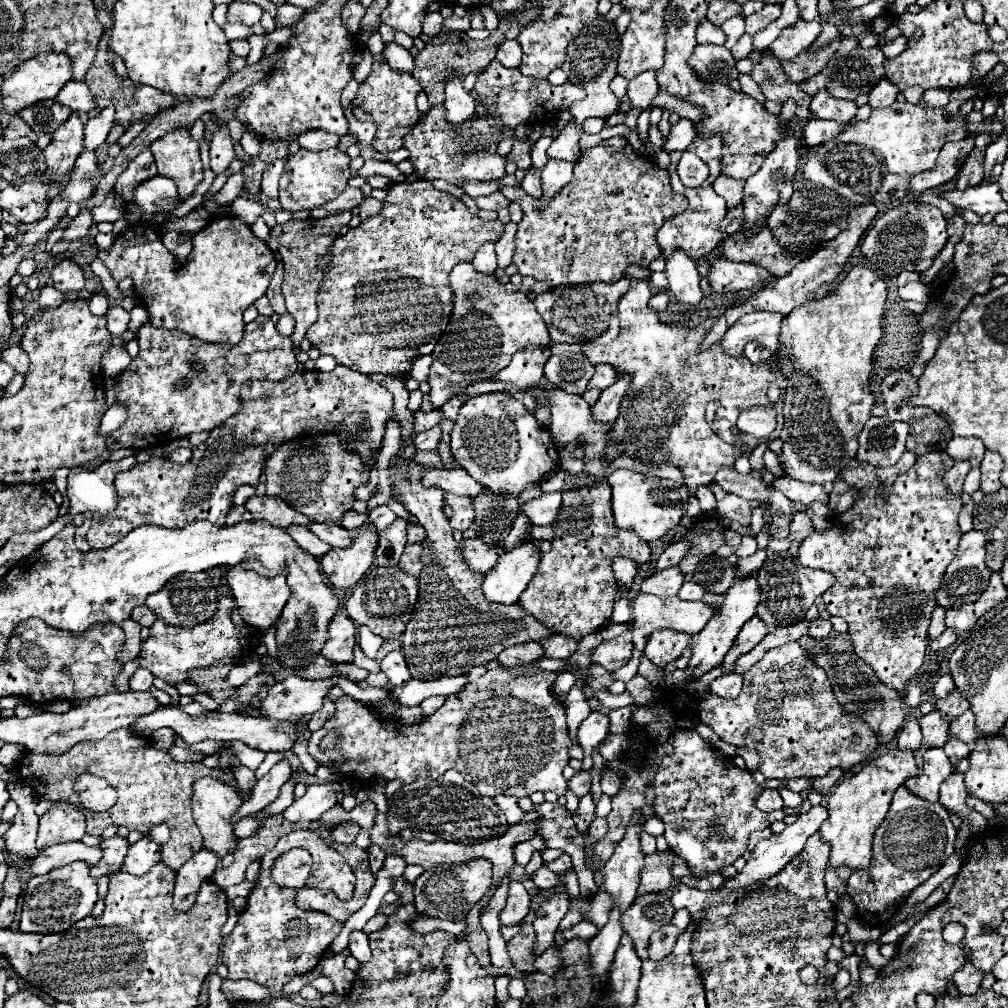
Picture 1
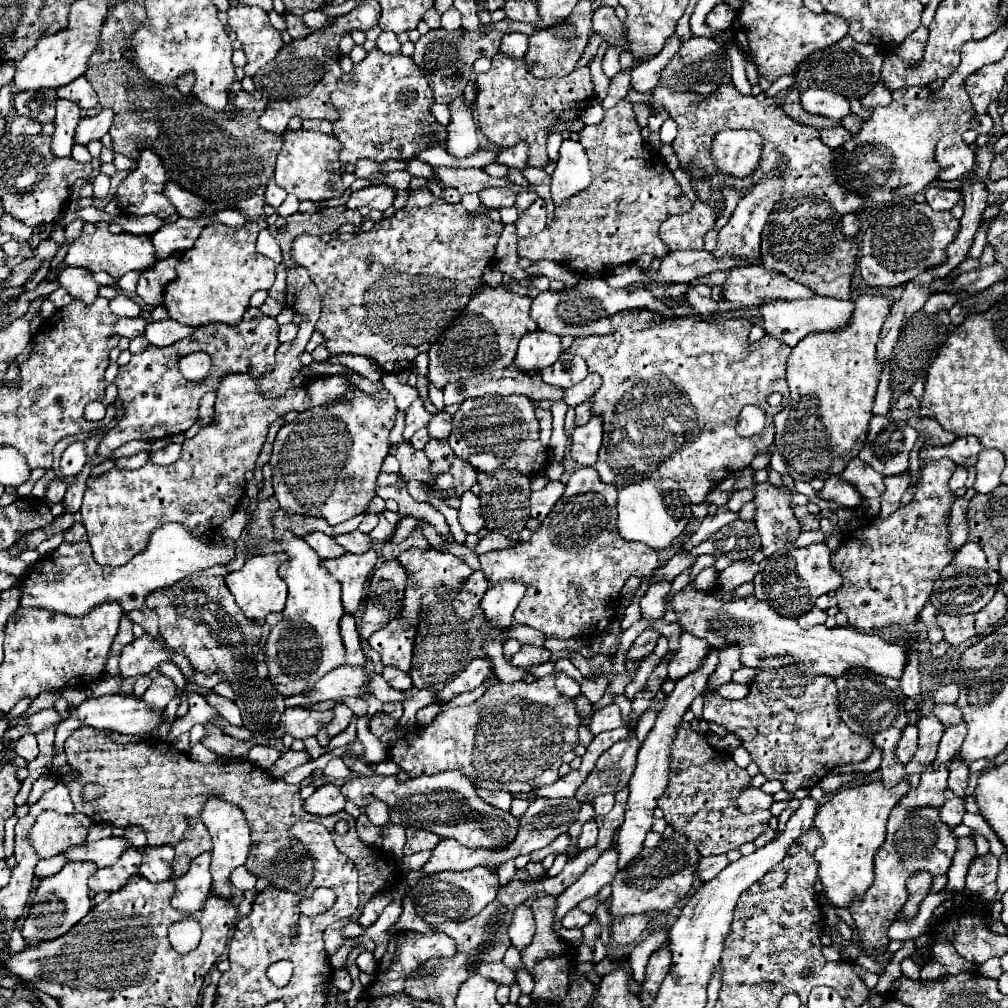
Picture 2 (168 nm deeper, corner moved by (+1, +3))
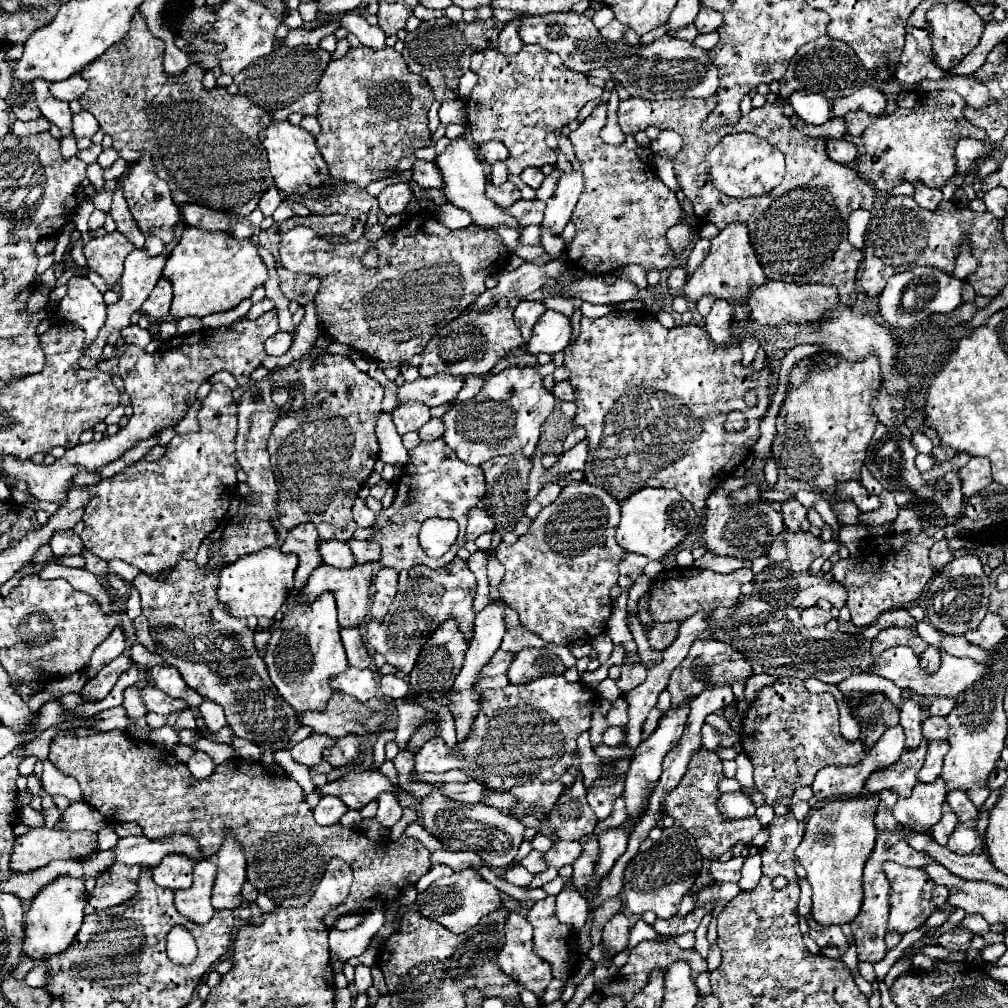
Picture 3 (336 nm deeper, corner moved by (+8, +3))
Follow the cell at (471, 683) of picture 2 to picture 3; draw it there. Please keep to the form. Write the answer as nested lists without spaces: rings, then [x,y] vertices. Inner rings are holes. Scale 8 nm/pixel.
[[[498,650],[492,660],[488,662],[488,666],[482,668],[480,676],[498,676],[498,674],[506,674],[508,672],[508,666],[512,664],[514,660],[514,654],[512,652],[504,652],[504,650]]]

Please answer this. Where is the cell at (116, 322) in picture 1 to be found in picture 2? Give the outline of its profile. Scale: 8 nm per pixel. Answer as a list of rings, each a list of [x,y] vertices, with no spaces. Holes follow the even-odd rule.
[[[137,316],[137,318],[119,318],[115,322],[115,334],[119,336],[127,336],[127,338],[135,338],[139,334],[143,334],[147,320]]]

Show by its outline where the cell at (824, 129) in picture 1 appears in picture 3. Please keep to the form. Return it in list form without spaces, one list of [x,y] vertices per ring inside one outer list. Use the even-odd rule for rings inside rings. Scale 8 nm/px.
[[[828,140],[828,156],[840,164],[852,164],[858,156],[858,150],[852,142],[846,140]]]

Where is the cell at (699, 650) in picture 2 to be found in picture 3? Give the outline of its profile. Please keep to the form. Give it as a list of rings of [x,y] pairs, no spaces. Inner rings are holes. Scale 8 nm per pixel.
[[[712,638],[710,640],[696,640],[690,646],[688,658],[684,658],[684,662],[680,666],[676,666],[676,670],[672,670],[672,676],[668,682],[672,706],[680,706],[680,702],[696,698],[696,694],[700,694],[708,686],[724,686],[724,684],[732,686],[736,680],[746,680],[752,674],[754,674],[752,666],[734,646],[720,642],[720,640],[712,640]]]

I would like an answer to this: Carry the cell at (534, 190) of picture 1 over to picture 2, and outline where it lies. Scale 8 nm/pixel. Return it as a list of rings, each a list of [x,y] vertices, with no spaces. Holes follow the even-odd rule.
[[[527,166],[527,168],[523,170],[523,176],[525,176],[525,180],[527,180],[529,184],[535,184],[535,186],[539,186],[539,184],[549,184],[549,182],[551,182],[551,176],[549,176],[543,168],[531,168],[531,166]]]

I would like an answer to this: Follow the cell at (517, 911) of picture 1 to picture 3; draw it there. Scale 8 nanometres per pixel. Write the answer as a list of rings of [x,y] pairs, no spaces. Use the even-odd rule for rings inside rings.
[[[512,912],[506,920],[506,942],[496,962],[506,976],[540,996],[552,980],[552,968],[532,950],[532,944],[530,922],[522,914]]]

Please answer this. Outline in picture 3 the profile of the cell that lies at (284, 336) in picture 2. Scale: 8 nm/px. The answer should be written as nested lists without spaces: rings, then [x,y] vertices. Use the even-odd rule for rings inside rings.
[[[278,332],[278,334],[274,334],[272,338],[266,340],[266,354],[282,356],[290,350],[290,346],[292,346],[292,336],[286,334],[286,332]]]

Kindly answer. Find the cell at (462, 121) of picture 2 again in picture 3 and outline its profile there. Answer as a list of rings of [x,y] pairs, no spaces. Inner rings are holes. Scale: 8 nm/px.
[[[460,138],[460,140],[452,140],[448,144],[448,148],[436,158],[436,166],[444,178],[444,194],[446,194],[446,200],[458,208],[464,208],[472,214],[472,222],[478,224],[478,226],[484,226],[484,228],[496,228],[500,224],[504,226],[510,226],[510,228],[516,228],[522,232],[520,226],[516,226],[516,218],[510,218],[510,214],[496,206],[492,200],[486,198],[484,190],[486,190],[486,174],[484,174],[484,166],[482,162],[476,158],[476,152],[474,148],[468,144],[466,138]]]

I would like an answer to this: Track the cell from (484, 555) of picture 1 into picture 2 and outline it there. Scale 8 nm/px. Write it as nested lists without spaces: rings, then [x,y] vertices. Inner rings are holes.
[[[581,468],[571,474],[563,496],[541,522],[539,530],[527,542],[517,542],[509,550],[493,550],[479,556],[481,570],[489,582],[503,582],[509,578],[523,580],[527,592],[513,614],[513,622],[527,624],[545,632],[549,638],[599,636],[617,616],[617,600],[627,578],[649,578],[657,570],[657,552],[643,542],[627,542],[617,534],[617,488],[605,484],[593,468]]]

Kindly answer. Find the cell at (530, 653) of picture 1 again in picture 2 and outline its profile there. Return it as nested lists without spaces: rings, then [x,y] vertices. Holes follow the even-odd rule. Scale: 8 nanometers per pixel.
[[[523,644],[521,650],[509,660],[511,666],[521,666],[521,668],[529,668],[529,666],[537,666],[547,662],[551,656],[551,652],[547,648],[537,648],[531,644]]]

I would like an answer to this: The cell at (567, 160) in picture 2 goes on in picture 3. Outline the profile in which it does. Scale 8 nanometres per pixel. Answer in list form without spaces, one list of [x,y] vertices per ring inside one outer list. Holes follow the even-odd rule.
[[[562,172],[554,196],[546,202],[546,214],[542,226],[548,228],[554,236],[560,236],[568,224],[572,210],[584,190],[584,178],[580,172]]]

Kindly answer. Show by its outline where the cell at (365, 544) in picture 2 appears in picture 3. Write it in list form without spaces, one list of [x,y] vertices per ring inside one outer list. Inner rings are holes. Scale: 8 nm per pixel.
[[[350,540],[348,546],[352,548],[354,552],[354,558],[358,564],[364,564],[364,562],[378,562],[380,560],[380,544],[376,542],[370,542],[370,540]]]

